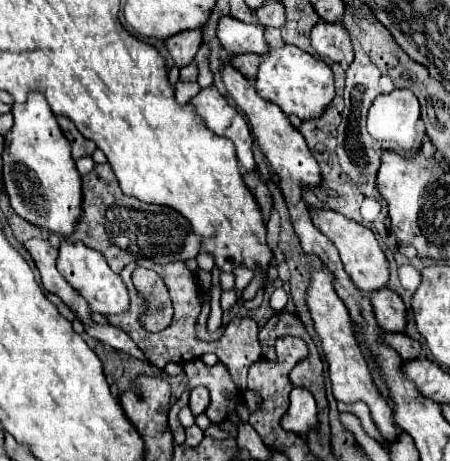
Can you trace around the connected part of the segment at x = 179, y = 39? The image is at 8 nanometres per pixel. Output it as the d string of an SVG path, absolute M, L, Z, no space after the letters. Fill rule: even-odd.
M186 30L166 38L166 48L174 60L174 66L184 68L194 60L196 50L200 48L200 30Z

